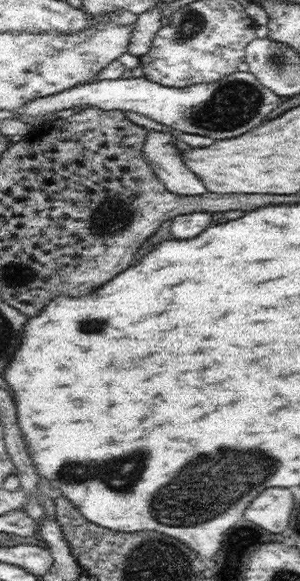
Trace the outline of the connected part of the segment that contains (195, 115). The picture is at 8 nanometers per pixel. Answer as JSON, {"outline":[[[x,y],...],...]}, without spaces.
{"outline":[[[234,71],[220,80],[196,83],[184,88],[169,87],[151,81],[145,76],[80,83],[67,91],[37,98],[28,103],[21,113],[25,117],[51,115],[63,109],[89,105],[99,109],[134,111],[175,129],[176,132],[205,135],[223,140],[243,135],[253,127],[259,127],[263,119],[277,109],[281,96],[265,87],[251,72]]]}

